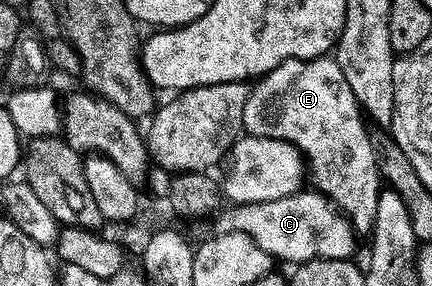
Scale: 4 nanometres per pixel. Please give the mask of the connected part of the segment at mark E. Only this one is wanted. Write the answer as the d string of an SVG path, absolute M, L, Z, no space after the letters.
M336 57L289 58L279 64L250 89L244 120L244 129L252 137L292 142L306 155L317 154L313 162L317 165L317 178L322 186L320 189L325 192L329 192L329 189L337 190L336 205L351 216L358 227L368 227L377 217L377 198L383 189L377 151L373 149L370 127L365 127L366 119L361 105L357 103L355 92L351 92L351 84L347 84L347 76L343 76L343 68Z

